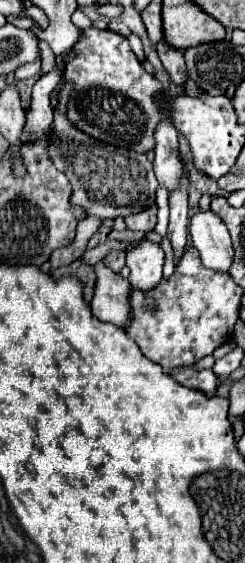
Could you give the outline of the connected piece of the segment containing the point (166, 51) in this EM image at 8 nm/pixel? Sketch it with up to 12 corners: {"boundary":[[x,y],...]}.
{"boundary":[[157,45],[159,59],[171,81],[185,87],[187,67],[183,53]]}

